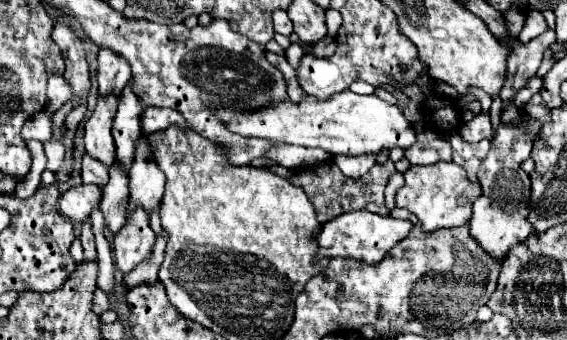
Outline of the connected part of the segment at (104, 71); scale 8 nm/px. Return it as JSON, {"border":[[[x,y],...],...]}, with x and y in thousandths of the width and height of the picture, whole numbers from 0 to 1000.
{"border":[[[175,147],[175,276],[192,282],[203,276],[206,294],[213,288],[217,259],[231,235],[228,188],[199,159],[196,147]]]}

